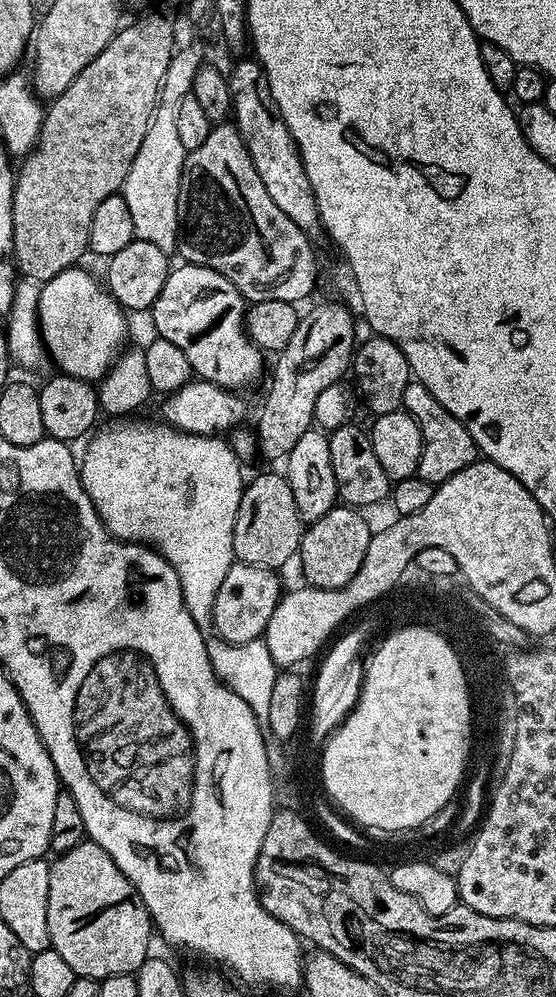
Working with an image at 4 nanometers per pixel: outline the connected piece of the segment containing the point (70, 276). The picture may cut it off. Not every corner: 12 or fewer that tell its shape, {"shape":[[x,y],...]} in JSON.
{"shape":[[84,266],[38,291],[40,337],[66,376],[104,380],[125,309]]}

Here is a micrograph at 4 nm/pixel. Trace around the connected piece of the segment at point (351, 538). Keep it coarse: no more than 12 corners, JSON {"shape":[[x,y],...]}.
{"shape":[[331,508],[300,537],[298,561],[313,588],[358,574],[374,531],[365,513]]}

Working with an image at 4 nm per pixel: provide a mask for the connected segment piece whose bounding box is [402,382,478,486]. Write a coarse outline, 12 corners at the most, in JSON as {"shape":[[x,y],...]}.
{"shape":[[419,382],[402,408],[418,422],[416,471],[433,486],[466,470],[478,449],[466,426]]}

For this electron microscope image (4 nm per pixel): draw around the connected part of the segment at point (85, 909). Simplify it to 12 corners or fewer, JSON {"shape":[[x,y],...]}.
{"shape":[[85,839],[51,861],[50,946],[77,976],[134,974],[154,925]]}

